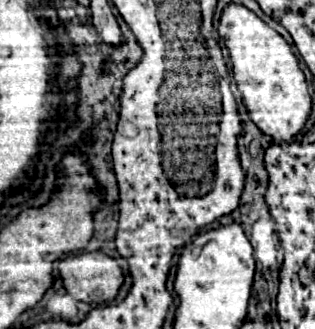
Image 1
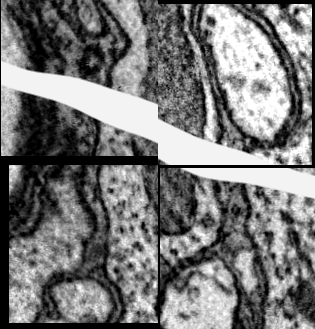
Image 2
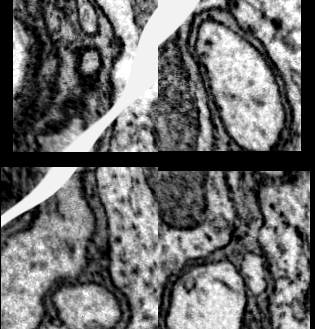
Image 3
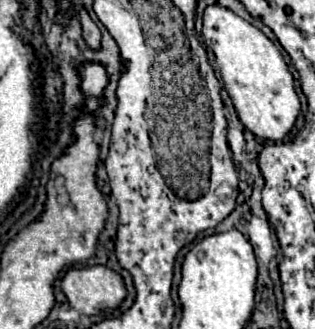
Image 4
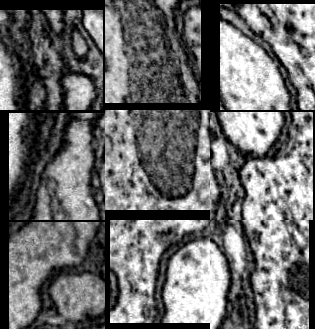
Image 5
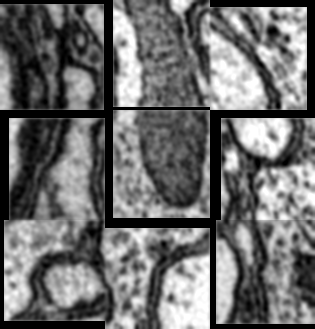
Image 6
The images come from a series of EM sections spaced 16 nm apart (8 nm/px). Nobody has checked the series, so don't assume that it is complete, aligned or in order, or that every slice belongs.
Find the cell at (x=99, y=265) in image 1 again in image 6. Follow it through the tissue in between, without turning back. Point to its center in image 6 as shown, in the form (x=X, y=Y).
(x=68, y=285)

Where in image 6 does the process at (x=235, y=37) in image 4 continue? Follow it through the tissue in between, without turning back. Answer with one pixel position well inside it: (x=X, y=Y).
(x=236, y=98)

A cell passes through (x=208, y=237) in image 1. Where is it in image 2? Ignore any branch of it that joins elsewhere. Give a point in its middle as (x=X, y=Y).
(x=198, y=311)

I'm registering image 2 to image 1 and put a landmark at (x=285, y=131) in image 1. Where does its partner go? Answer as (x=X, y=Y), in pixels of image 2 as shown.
(x=268, y=132)

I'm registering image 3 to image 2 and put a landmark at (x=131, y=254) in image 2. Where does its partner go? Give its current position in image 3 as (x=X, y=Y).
(x=137, y=256)

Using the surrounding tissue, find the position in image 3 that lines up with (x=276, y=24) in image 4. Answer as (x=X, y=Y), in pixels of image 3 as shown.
(x=265, y=37)

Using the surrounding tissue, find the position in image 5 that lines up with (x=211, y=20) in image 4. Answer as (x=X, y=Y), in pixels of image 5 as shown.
(x=194, y=23)

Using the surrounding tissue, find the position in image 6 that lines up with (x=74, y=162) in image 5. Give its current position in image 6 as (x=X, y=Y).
(x=74, y=167)

